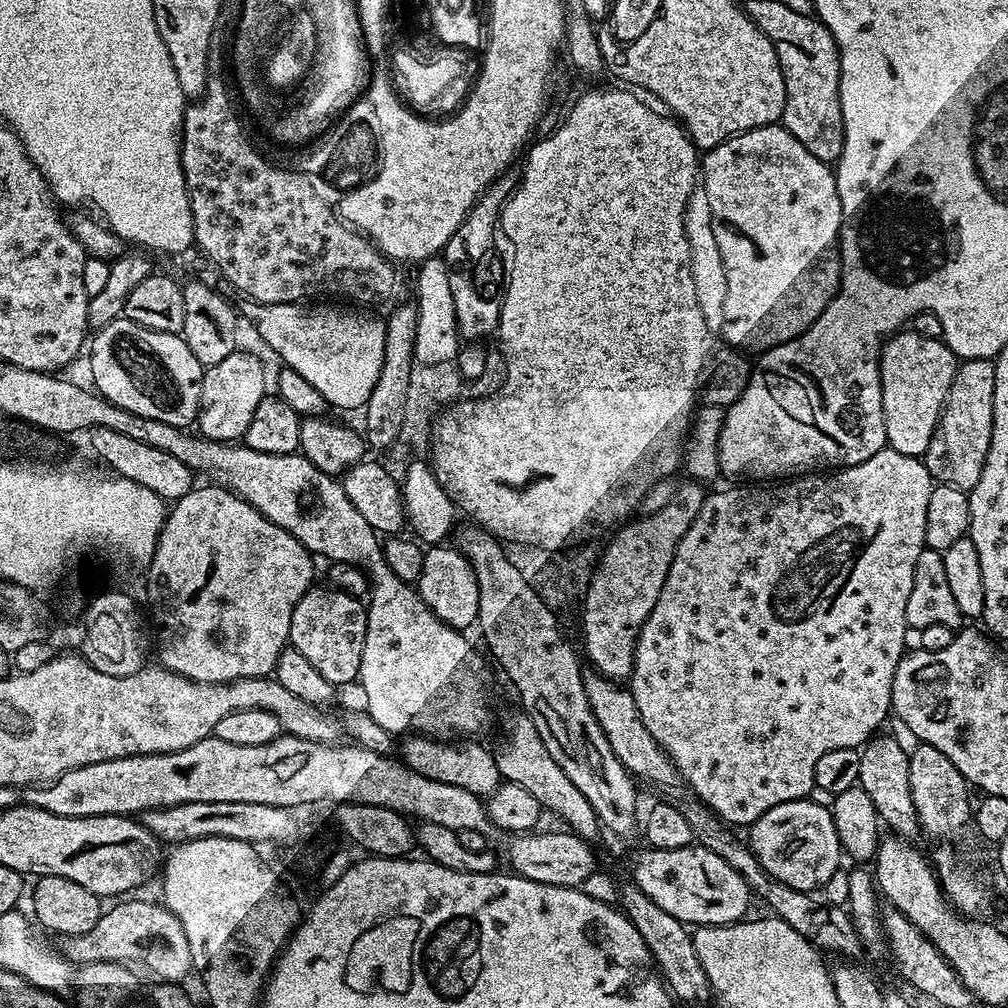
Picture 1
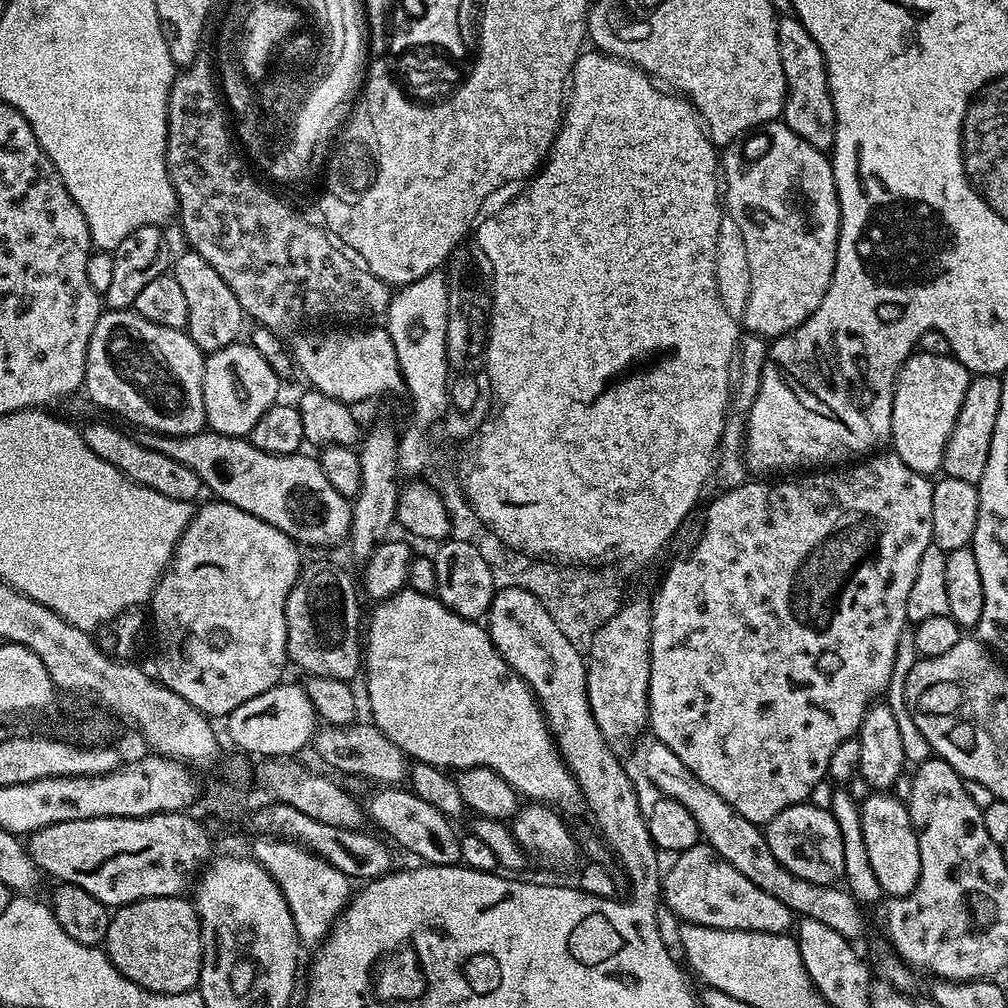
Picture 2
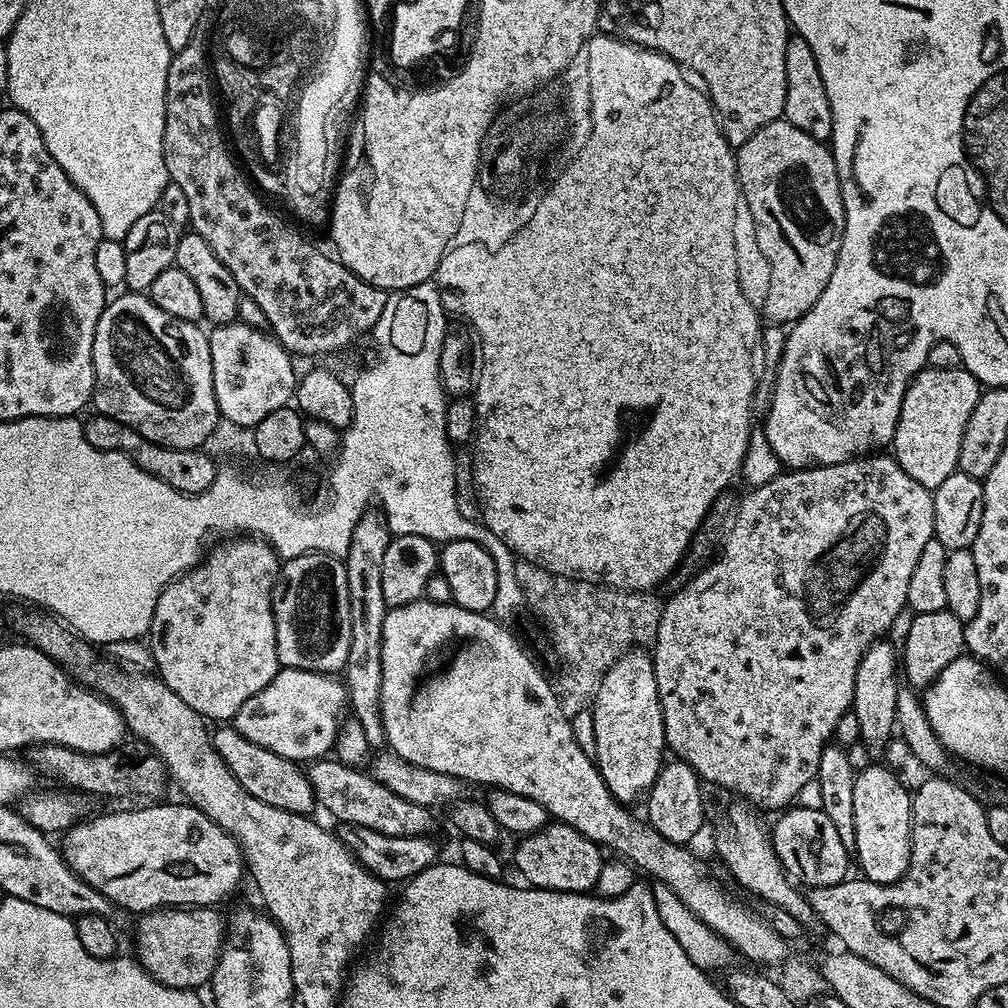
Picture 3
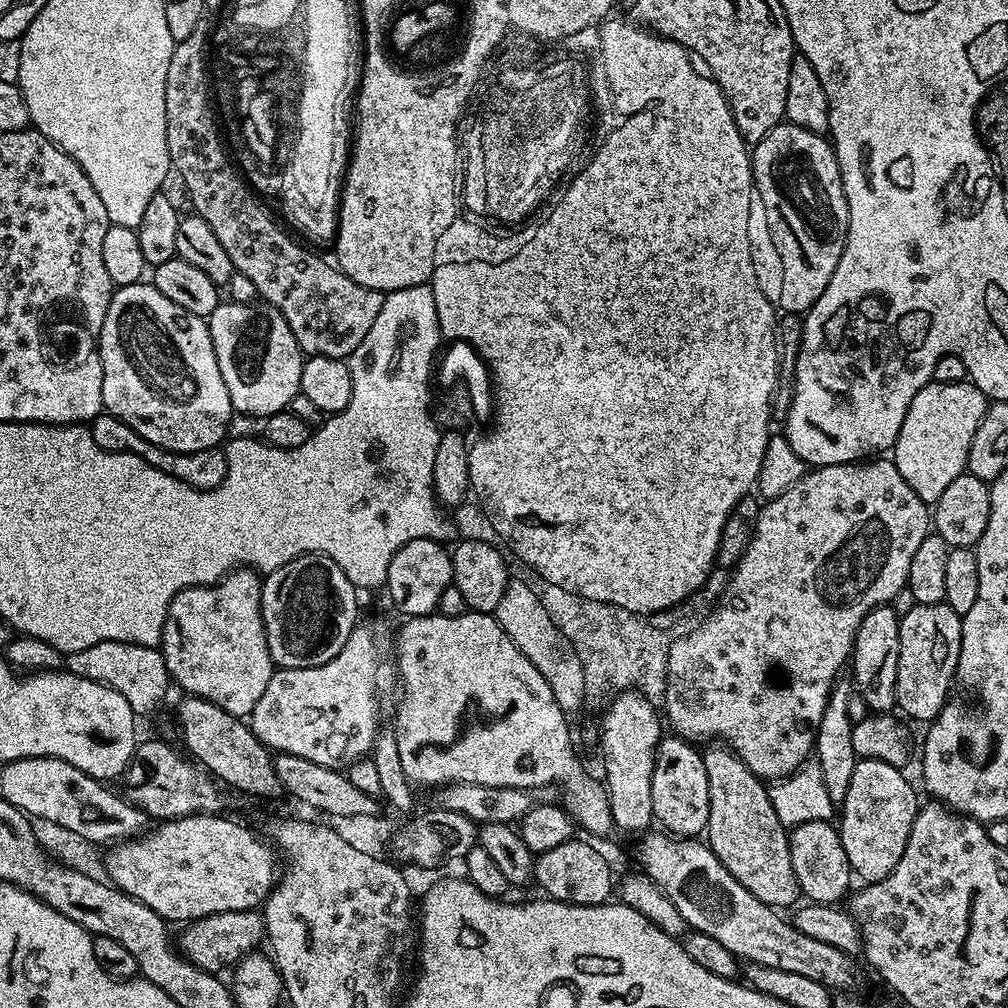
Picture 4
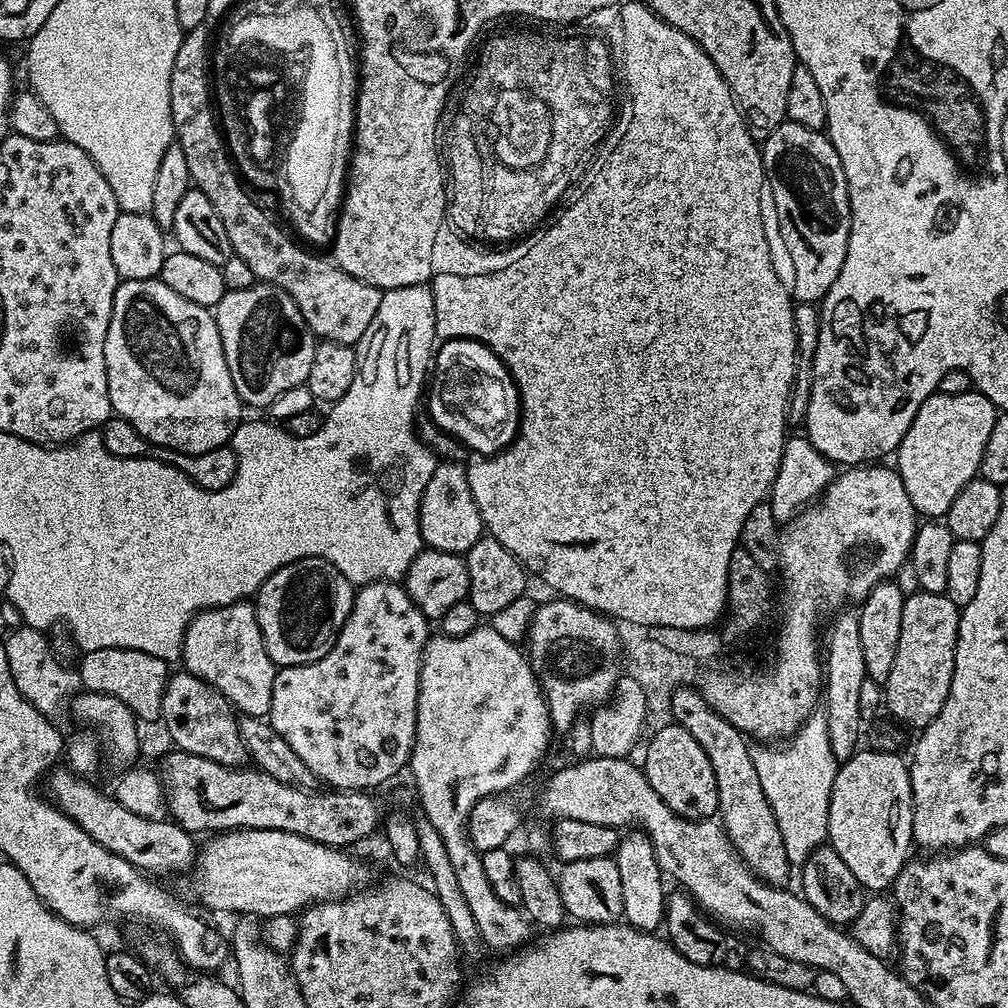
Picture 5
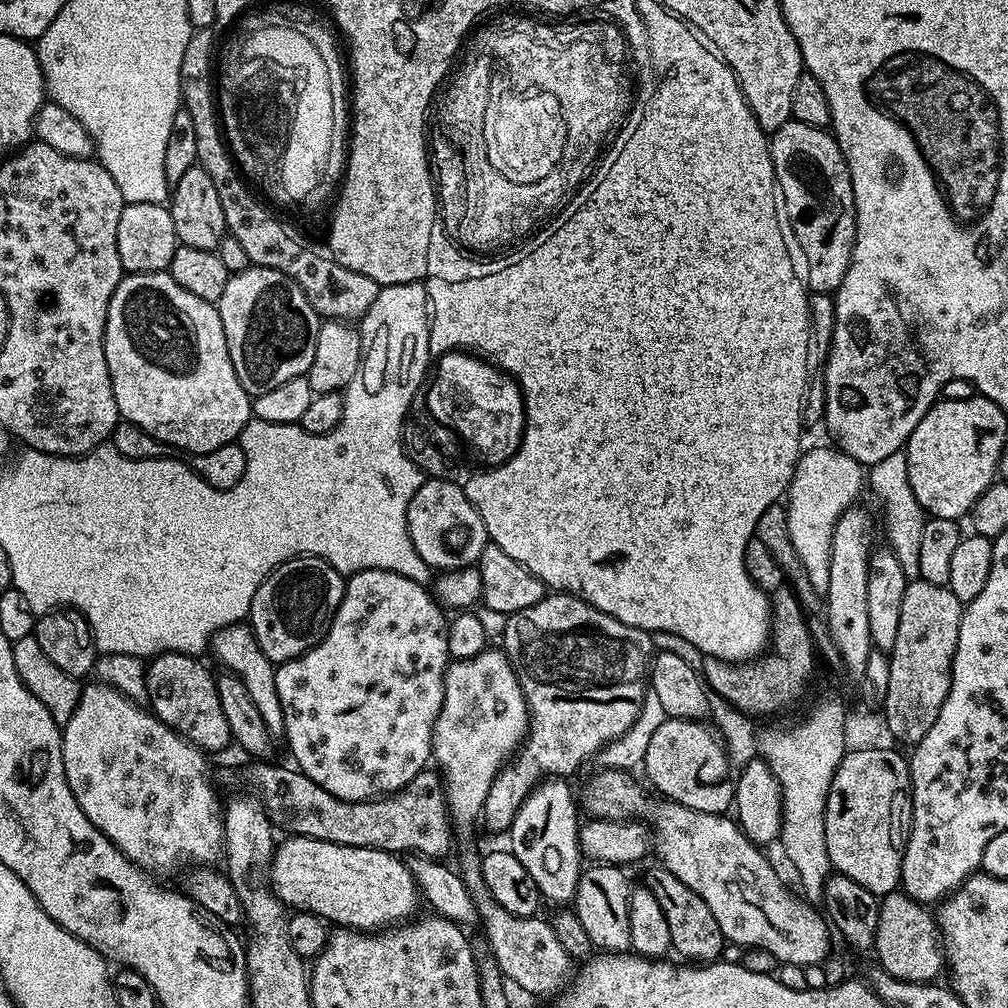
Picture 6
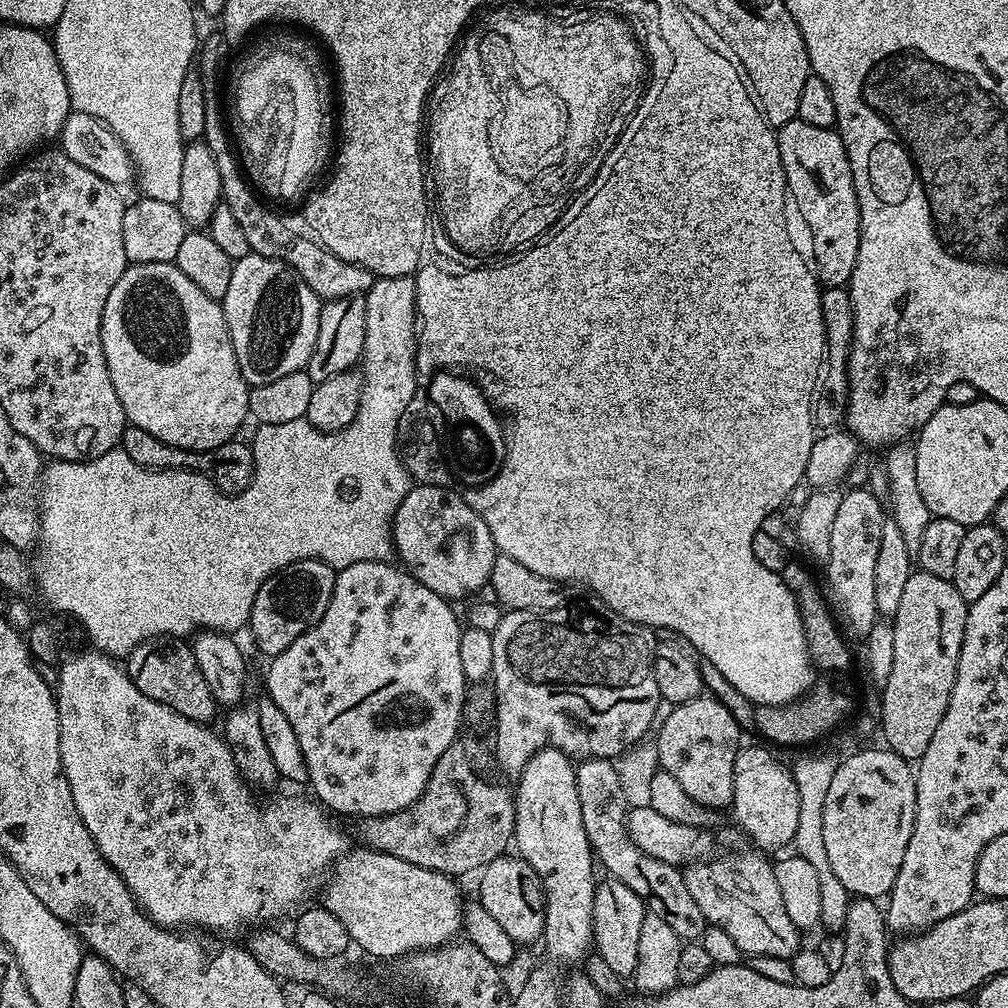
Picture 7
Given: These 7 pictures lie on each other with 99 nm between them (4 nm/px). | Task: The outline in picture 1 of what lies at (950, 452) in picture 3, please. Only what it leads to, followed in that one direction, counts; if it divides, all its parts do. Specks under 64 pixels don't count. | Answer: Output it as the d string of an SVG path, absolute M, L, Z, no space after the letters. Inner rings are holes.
M901 330L883 341L878 386L882 390L887 447L898 450L898 454L923 457L940 420L946 394L950 394L957 367L958 357L943 339L935 340L911 330Z

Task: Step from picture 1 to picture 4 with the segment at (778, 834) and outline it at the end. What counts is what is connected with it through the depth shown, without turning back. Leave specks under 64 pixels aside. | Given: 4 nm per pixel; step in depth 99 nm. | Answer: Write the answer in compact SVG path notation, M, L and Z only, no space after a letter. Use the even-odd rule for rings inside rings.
M827 820L802 822L789 831L788 841L790 862L794 862L794 874L798 878L801 893L814 904L839 905L840 899L849 895L854 881L846 850L842 850L839 831Z

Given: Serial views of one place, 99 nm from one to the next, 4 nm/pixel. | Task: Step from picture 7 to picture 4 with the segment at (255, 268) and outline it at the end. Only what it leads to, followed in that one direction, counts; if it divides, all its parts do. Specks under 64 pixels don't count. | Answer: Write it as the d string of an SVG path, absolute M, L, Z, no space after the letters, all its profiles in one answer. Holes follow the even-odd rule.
M222 302L206 318L222 382L230 390L230 402L237 413L267 418L283 412L300 395L302 366L306 353L298 346L294 330L272 304Z

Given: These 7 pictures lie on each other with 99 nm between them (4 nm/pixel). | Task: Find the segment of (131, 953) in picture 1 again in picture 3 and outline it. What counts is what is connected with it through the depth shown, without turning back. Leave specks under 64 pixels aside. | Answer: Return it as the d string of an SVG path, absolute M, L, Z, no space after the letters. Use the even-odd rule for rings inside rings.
M196 906L193 908L165 908L154 912L143 913L136 924L136 952L135 959L140 965L154 977L171 988L186 988L200 990L212 979L214 970L218 966L220 951L224 948L226 935L225 917L216 913L217 909L212 906Z

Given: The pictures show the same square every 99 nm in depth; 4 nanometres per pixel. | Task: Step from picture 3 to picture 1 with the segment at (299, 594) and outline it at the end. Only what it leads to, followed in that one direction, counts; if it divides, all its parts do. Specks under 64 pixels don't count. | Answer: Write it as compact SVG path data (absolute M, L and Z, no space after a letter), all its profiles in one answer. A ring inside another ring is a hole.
M313 586L294 606L290 618L291 647L310 661L310 666L331 684L343 686L357 679L362 666L362 646L366 642L368 609L357 597L331 586Z

